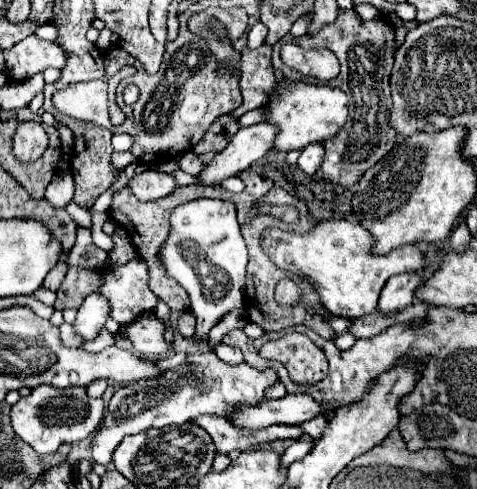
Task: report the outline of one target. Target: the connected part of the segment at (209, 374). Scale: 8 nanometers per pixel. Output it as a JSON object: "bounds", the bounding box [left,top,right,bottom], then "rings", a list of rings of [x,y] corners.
{"bounds":[91,309,279,464],"rings":[[[235,309],[223,316],[223,318],[210,330],[208,335],[209,348],[205,352],[189,354],[187,360],[171,370],[165,370],[163,378],[151,378],[151,380],[137,380],[121,390],[117,390],[109,402],[103,428],[95,436],[95,442],[91,446],[93,460],[97,464],[111,464],[113,450],[123,440],[123,436],[145,432],[147,428],[163,428],[163,426],[179,426],[185,422],[193,422],[201,414],[227,418],[229,414],[237,412],[245,406],[261,404],[265,398],[267,388],[271,388],[279,376],[273,368],[257,370],[249,366],[247,362],[241,362],[237,366],[225,364],[217,358],[215,347],[222,338],[234,329],[243,328],[249,323],[247,314],[241,309]]]}

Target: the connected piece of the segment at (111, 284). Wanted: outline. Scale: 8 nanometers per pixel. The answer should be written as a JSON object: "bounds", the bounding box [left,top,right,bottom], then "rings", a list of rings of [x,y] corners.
{"bounds":[99,258,159,326],"rings":[[[133,258],[125,266],[109,268],[103,274],[103,286],[99,288],[99,294],[107,296],[107,300],[111,304],[111,318],[121,326],[131,324],[131,320],[141,316],[143,312],[153,312],[159,302],[159,298],[149,288],[149,272],[147,272],[147,264],[143,258]]]}

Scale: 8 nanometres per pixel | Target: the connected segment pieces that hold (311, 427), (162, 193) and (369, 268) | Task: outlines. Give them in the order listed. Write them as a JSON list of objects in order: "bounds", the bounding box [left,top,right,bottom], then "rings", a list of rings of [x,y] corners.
[{"bounds":[301,416,327,440],"rings":[[[317,416],[317,418],[313,418],[313,420],[309,420],[309,422],[303,422],[303,424],[301,424],[303,432],[305,432],[305,434],[309,434],[313,440],[317,440],[317,436],[321,436],[321,434],[323,434],[325,426],[327,426],[327,418],[325,418],[325,416]]]},{"bounds":[129,170,177,200],"rings":[[[145,170],[129,182],[129,188],[135,192],[139,200],[159,200],[175,192],[177,180],[169,174],[161,174],[155,170]]]},{"bounds":[261,220,427,318],"rings":[[[325,220],[309,234],[295,234],[277,228],[263,230],[261,244],[279,268],[309,280],[333,316],[359,318],[375,312],[381,288],[391,276],[405,272],[421,274],[427,266],[425,254],[415,244],[401,246],[389,256],[373,254],[375,238],[371,232],[361,224],[351,224],[349,220]]]}]

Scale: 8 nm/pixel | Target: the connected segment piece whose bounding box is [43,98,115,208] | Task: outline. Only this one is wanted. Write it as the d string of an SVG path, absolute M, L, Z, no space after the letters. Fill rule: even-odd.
M51 98L45 100L43 104L43 110L51 112L55 116L55 120L63 122L65 126L71 128L73 132L73 158L71 158L71 174L73 174L73 180L75 180L75 196L73 196L73 202L81 208L91 208L93 202L97 200L99 194L103 194L111 184L113 184L113 168L111 168L111 154L113 154L113 148L111 148L111 132L101 128L101 126L95 126L91 122L79 122L75 118L67 118L65 114L57 112Z

